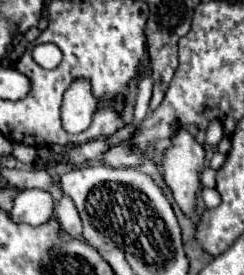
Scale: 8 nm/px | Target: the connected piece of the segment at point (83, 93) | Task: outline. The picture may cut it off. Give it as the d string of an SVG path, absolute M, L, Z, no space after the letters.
M74 80L64 94L62 126L72 134L86 130L90 126L94 108L96 100L92 98L90 84L86 80Z

